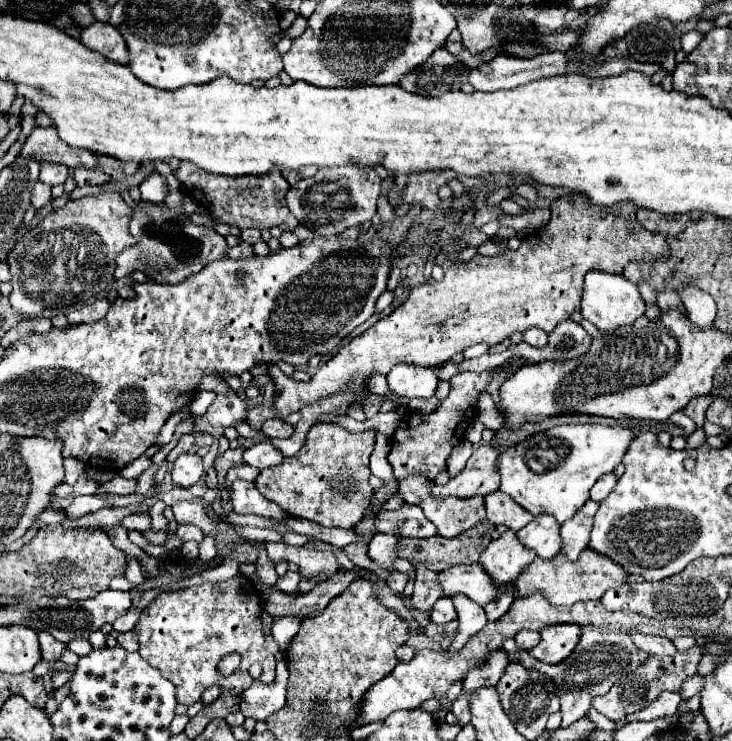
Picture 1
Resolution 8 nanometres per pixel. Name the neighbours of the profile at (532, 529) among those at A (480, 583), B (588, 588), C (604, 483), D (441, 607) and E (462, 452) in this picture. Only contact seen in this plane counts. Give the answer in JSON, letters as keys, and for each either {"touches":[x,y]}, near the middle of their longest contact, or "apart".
{"A":"apart","B":{"touches":[548,558]},"C":"apart","D":"apart","E":"apart"}

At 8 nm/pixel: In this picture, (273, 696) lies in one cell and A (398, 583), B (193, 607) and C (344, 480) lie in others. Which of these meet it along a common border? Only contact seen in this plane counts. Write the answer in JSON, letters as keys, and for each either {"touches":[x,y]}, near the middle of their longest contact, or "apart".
{"A":"apart","B":{"touches":[274,676]},"C":"apart"}

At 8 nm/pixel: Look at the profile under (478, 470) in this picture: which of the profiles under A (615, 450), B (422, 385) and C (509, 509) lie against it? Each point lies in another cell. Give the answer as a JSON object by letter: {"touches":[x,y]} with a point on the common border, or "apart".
{"A":{"touches":[497,471]},"B":"apart","C":{"touches":[490,493]}}

